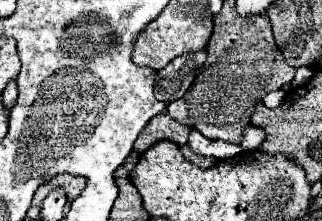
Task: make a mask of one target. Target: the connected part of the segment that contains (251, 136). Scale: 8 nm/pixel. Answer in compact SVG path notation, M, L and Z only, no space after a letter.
M250 126L250 128L246 128L244 130L244 140L242 140L242 150L258 150L258 146L262 144L262 140L264 140L264 132L260 130L260 128L254 128L254 126Z

